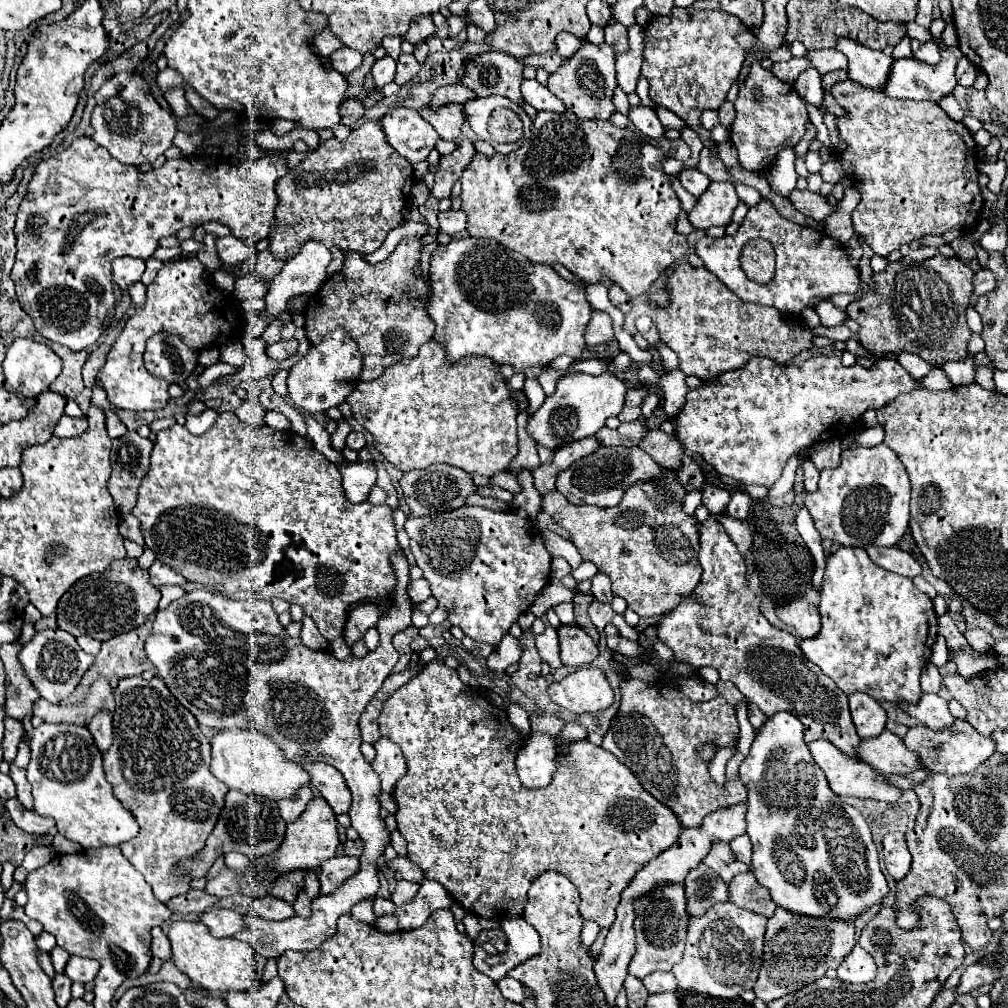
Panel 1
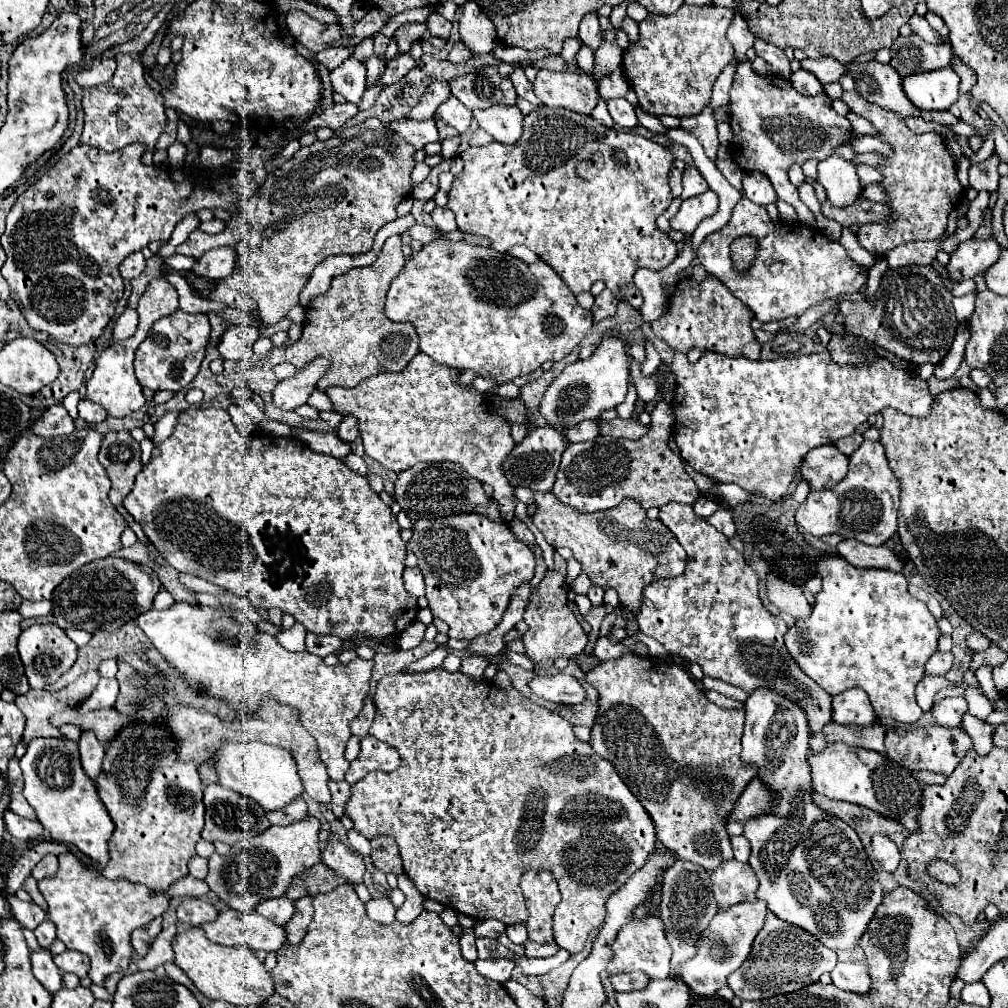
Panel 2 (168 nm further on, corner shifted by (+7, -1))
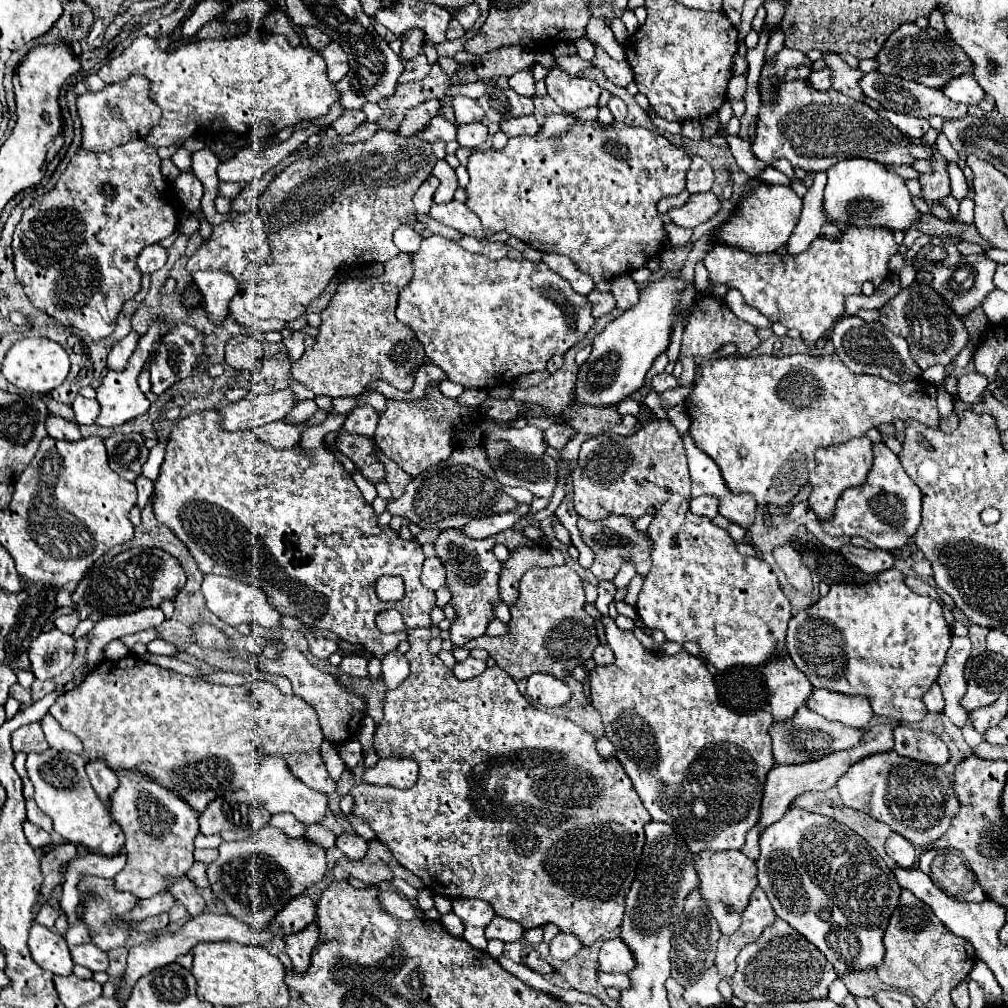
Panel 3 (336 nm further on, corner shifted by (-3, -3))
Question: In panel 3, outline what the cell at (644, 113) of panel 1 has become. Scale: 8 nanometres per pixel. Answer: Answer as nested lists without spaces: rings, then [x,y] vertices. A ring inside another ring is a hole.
[[[612,97],[610,103],[608,103],[608,107],[610,107],[610,111],[612,111],[612,115],[614,115],[616,121],[626,121],[628,107],[626,107],[626,103],[620,97]]]

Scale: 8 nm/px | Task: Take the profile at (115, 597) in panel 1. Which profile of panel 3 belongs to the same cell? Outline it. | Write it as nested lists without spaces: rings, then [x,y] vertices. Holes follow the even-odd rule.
[[[128,549],[86,573],[72,593],[74,613],[58,617],[54,623],[60,631],[74,633],[80,621],[88,619],[94,611],[100,615],[126,615],[146,607],[158,607],[164,599],[174,599],[184,583],[184,571],[172,555],[164,555],[164,551],[156,549]]]

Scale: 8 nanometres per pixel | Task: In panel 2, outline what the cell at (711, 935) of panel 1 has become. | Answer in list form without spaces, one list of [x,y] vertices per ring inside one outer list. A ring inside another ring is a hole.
[[[756,899],[752,903],[738,903],[722,913],[716,913],[710,927],[702,933],[702,937],[698,939],[698,953],[694,959],[690,959],[688,963],[684,963],[684,971],[682,971],[682,979],[692,987],[694,993],[710,997],[714,995],[720,987],[726,985],[726,977],[738,969],[746,957],[750,955],[750,947],[754,937],[758,935],[758,931],[764,925],[764,917],[766,917],[766,903]]]

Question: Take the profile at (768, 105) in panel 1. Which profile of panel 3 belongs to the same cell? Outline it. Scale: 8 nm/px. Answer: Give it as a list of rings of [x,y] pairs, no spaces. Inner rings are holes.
[[[780,81],[774,99],[760,103],[756,121],[756,137],[752,141],[754,155],[772,165],[778,159],[788,159],[792,167],[804,171],[828,171],[834,163],[850,157],[866,157],[882,165],[910,165],[908,141],[888,121],[880,119],[876,111],[840,91],[816,91],[806,81]]]

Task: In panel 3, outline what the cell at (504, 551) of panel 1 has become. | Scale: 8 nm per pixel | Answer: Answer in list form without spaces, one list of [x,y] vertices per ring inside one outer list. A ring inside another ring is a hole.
[[[444,529],[434,539],[436,557],[442,561],[446,569],[446,587],[452,593],[450,603],[456,611],[456,619],[452,621],[452,627],[450,627],[450,641],[454,643],[454,647],[462,647],[464,643],[482,637],[490,621],[496,619],[494,603],[500,601],[498,581],[504,569],[504,563],[498,561],[492,551],[494,545],[498,543],[506,545],[510,553],[514,553],[518,547],[536,547],[534,541],[530,541],[528,537],[524,537],[522,531],[516,531],[516,529],[508,529],[486,539],[472,539],[462,529]]]

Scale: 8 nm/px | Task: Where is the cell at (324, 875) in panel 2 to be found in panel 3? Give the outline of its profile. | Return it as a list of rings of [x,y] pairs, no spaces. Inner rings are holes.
[[[378,841],[368,843],[368,855],[362,861],[346,861],[342,857],[336,861],[336,865],[332,869],[334,881],[360,879],[368,885],[376,885],[380,881],[390,881],[394,877],[404,879],[406,883],[410,883],[416,889],[424,889],[424,883],[420,883],[420,879],[414,873],[410,873],[402,865],[398,871],[398,861],[394,859],[392,851],[388,851],[388,847],[380,845]]]

